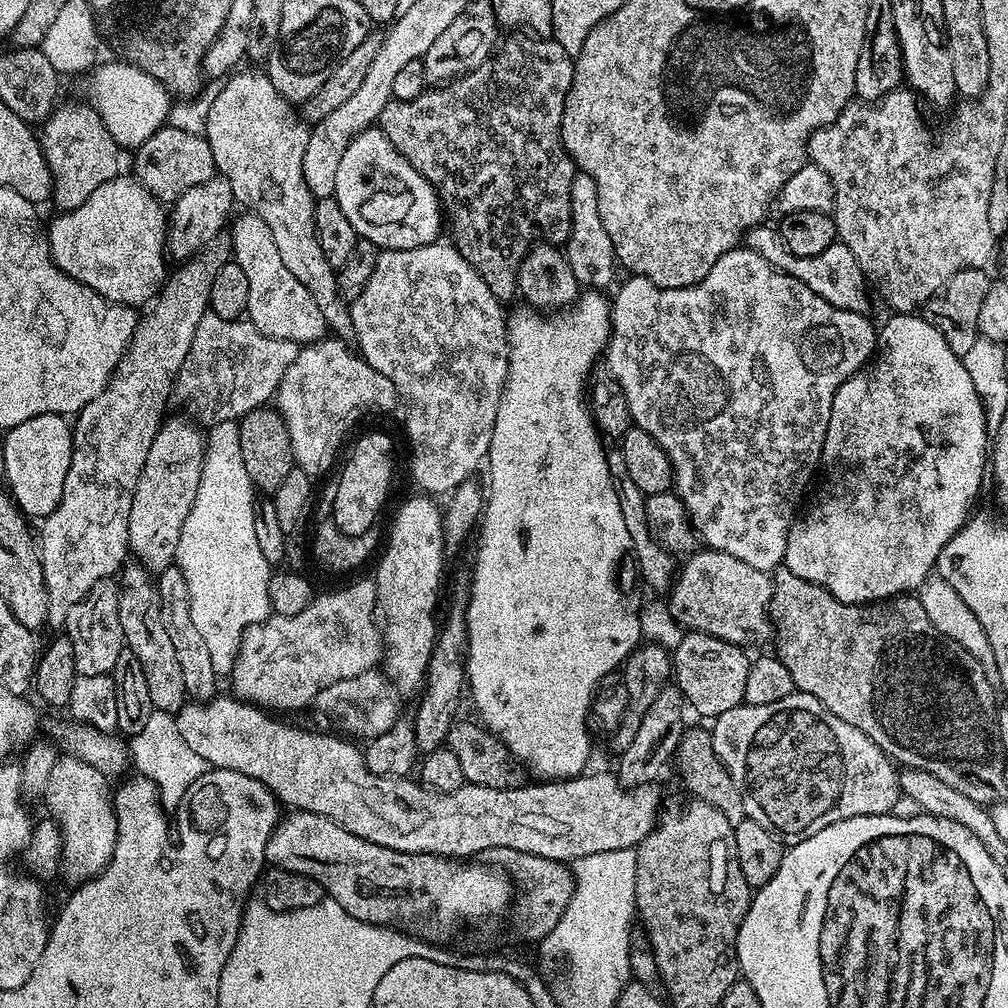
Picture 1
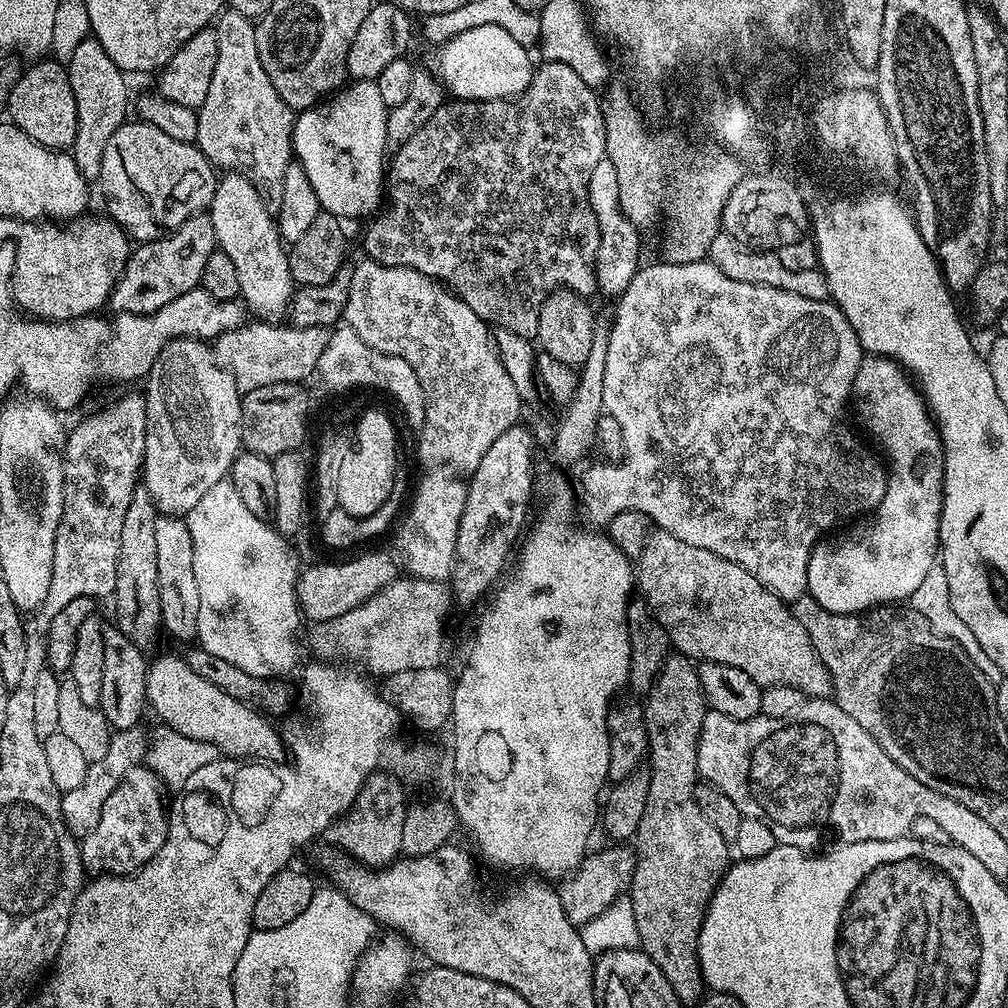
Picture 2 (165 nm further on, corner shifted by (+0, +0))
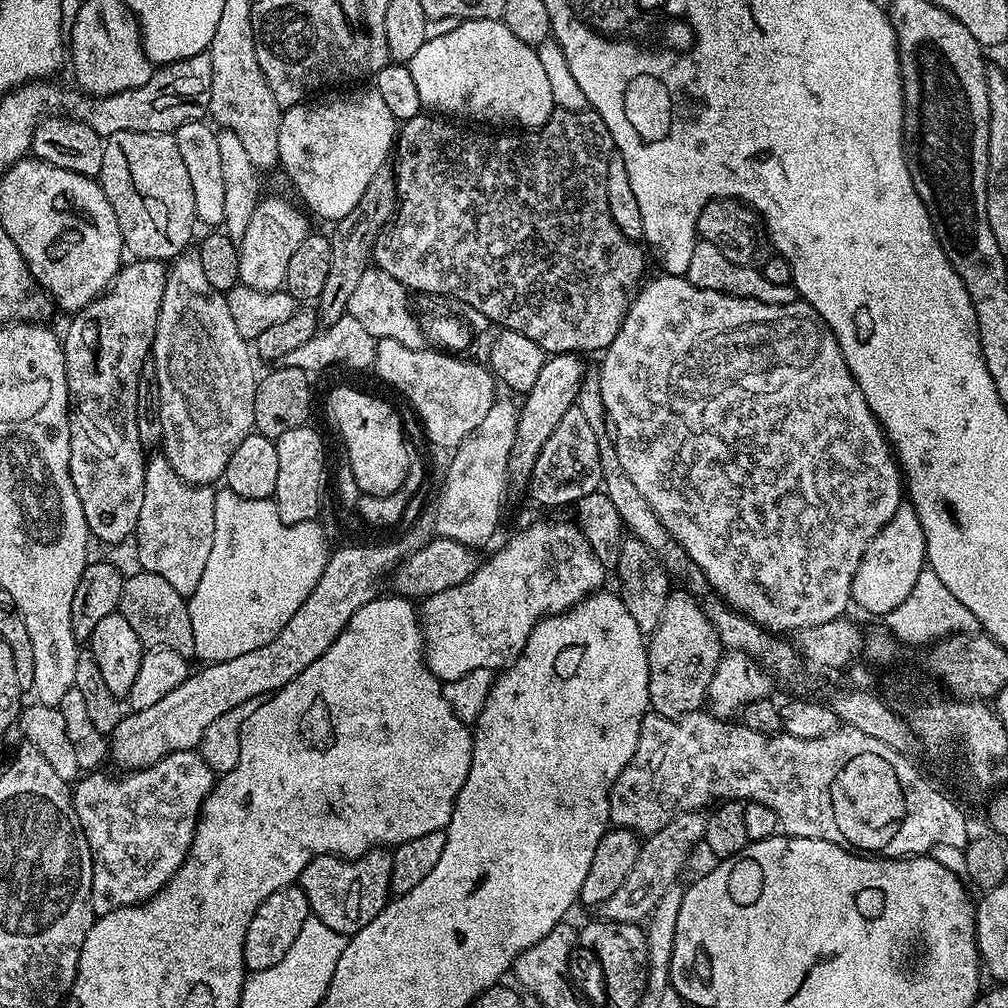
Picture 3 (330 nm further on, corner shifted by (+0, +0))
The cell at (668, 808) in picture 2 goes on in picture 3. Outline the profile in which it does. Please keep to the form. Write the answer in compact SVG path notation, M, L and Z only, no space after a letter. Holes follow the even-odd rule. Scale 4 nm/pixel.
M669 591L662 622L647 637L648 703L651 711L673 718L705 707L711 679L718 670L722 645L711 619L692 600Z

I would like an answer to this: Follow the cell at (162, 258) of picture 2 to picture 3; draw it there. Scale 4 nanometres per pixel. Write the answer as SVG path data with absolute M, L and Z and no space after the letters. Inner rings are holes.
M133 259L125 263L120 271L116 273L108 291L90 302L79 312L71 317L68 329L62 332L62 343L64 345L64 361L66 362L66 378L68 379L68 398L70 407L68 417L70 418L70 478L74 482L74 490L78 490L78 502L82 502L82 514L86 514L86 526L93 537L96 536L104 544L120 544L124 539L131 537L138 526L138 514L142 510L142 490L144 489L144 465L146 463L146 449L138 436L138 418L135 416L137 405L137 389L139 371L146 362L152 351L152 343L156 337L158 318L162 310L162 294L166 290L166 278L168 268L162 260L138 260Z

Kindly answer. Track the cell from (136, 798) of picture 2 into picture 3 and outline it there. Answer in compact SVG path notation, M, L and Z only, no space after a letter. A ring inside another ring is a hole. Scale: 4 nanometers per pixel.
M196 750L175 752L148 768L116 775L120 776L107 776L104 770L96 770L81 775L72 788L72 805L92 855L92 911L96 916L105 916L131 904L143 904L170 882L188 856L200 808L214 783L211 766Z

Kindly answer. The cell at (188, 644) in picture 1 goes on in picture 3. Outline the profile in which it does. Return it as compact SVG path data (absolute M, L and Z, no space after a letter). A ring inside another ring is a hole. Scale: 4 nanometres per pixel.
M164 455L147 457L142 510L138 514L138 526L134 533L139 567L166 578L166 582L170 582L170 586L186 598L191 596L198 582L202 582L202 570L206 570L210 546L214 546L215 497L216 492L211 487L188 484L178 478Z

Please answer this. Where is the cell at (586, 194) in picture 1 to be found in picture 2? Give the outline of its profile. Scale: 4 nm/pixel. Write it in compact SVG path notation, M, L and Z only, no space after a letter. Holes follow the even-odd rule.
M608 159L598 162L590 174L590 186L588 187L590 198L590 210L594 210L594 218L598 218L598 234L600 245L598 246L598 258L596 259L596 287L599 295L618 298L630 286L634 274L642 267L640 260L640 236L641 231L622 210L618 202L618 174Z

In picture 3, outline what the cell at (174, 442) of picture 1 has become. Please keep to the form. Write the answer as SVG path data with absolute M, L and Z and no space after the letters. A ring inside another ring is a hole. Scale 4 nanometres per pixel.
M188 255L177 256L168 268L162 310L150 357L157 366L158 386L161 388L162 455L174 468L174 474L186 483L212 486L215 480L223 477L230 454L238 450L246 437L253 435L258 371L252 365L254 352L249 341L244 340L242 334L238 334L238 326L234 326L227 295L210 286L198 256Z

